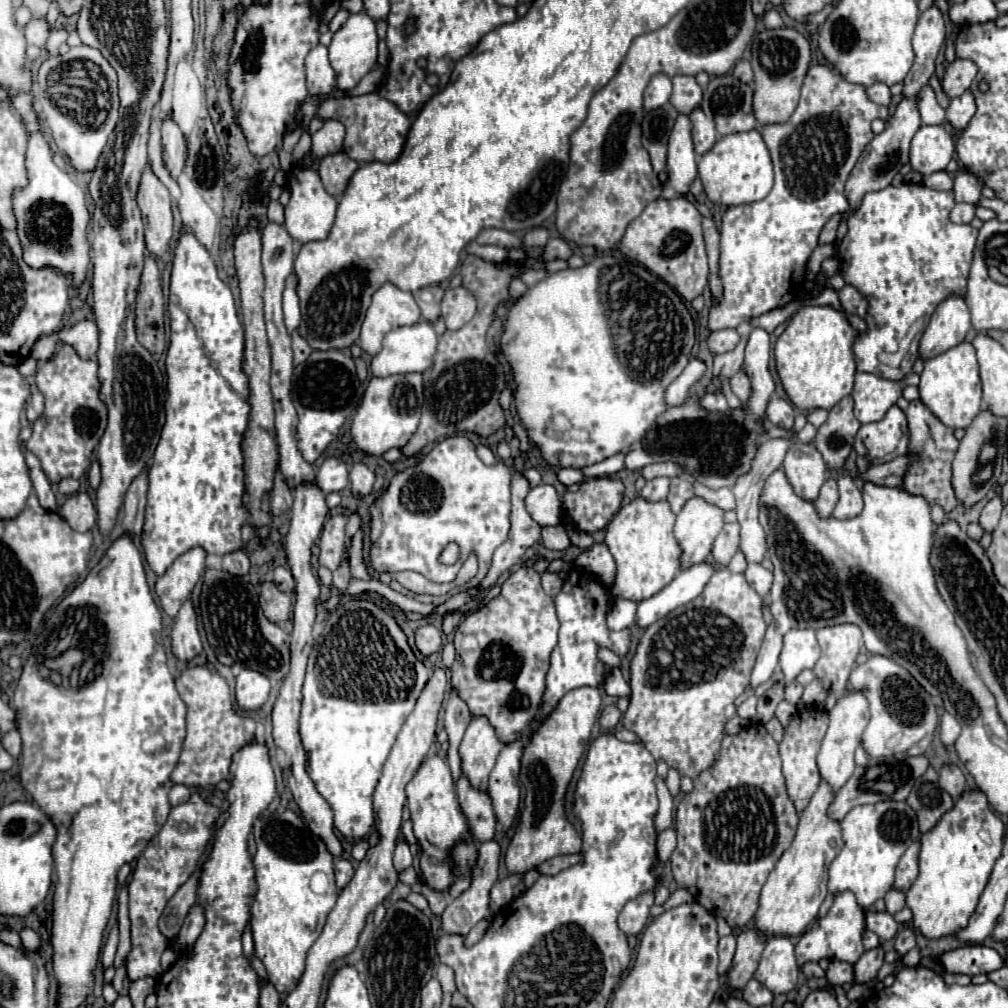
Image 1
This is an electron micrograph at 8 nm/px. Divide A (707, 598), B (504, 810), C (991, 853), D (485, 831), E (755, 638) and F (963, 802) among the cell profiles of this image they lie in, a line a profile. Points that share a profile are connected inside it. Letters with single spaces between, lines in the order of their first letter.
A E
B
C F
D

